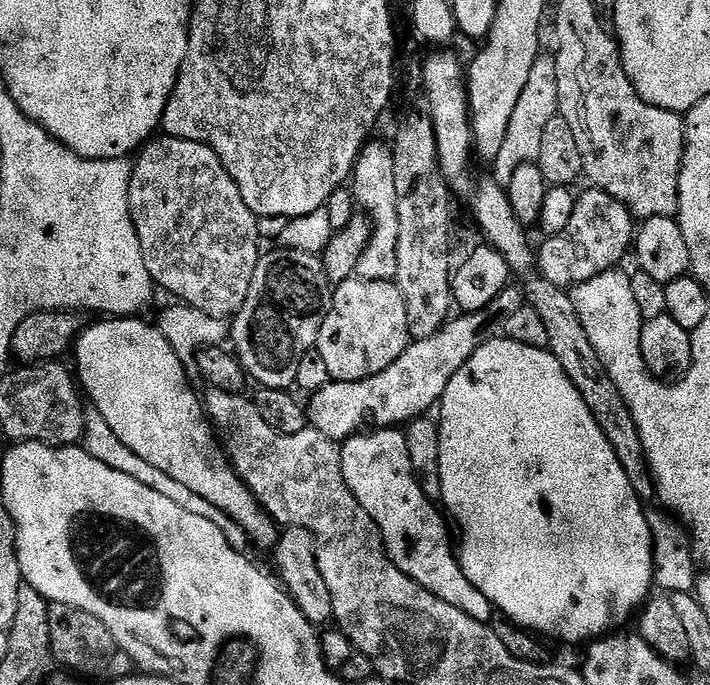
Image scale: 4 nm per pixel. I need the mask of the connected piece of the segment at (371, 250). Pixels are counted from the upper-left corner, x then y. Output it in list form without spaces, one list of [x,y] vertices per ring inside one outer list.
[[[373,139],[365,144],[354,169],[354,195],[356,203],[372,221],[372,237],[366,254],[358,258],[356,276],[362,280],[395,281],[398,274],[398,190],[394,190],[394,157],[387,143]]]

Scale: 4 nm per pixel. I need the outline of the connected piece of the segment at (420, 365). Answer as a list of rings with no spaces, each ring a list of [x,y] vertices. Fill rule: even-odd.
[[[515,286],[506,287],[502,290],[502,294],[498,294],[498,298],[494,298],[494,302],[490,302],[490,306],[449,319],[448,323],[440,327],[438,334],[430,334],[430,338],[412,340],[408,349],[390,366],[386,366],[382,374],[374,374],[370,379],[358,382],[333,380],[331,384],[322,386],[322,390],[311,393],[309,400],[312,401],[307,401],[309,425],[316,431],[326,434],[326,438],[343,442],[351,436],[363,433],[365,429],[379,430],[404,426],[410,420],[416,420],[419,416],[431,413],[431,408],[433,411],[439,405],[440,399],[444,397],[446,386],[450,386],[450,378],[454,378],[454,374],[458,374],[458,370],[466,366],[474,350],[478,350],[486,342],[503,337],[506,322],[510,322],[510,317],[518,314],[518,310],[525,307],[525,304],[526,296],[521,289],[519,292]]]

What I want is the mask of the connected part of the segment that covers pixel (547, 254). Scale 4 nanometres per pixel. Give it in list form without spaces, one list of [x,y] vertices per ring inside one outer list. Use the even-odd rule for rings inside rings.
[[[589,187],[589,192],[580,192],[576,197],[574,214],[562,234],[547,237],[538,248],[538,272],[554,286],[571,290],[578,284],[590,282],[598,274],[613,271],[624,255],[629,255],[638,231],[632,211],[618,198],[606,194],[598,187]]]

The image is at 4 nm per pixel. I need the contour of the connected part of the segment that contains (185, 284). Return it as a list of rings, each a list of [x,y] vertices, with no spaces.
[[[167,134],[149,140],[135,157],[132,166],[132,177],[130,178],[130,198],[128,201],[130,202],[130,214],[134,222],[134,230],[138,234],[138,242],[142,246],[142,262],[148,271],[149,281],[153,285],[161,284],[166,291],[173,292],[177,296],[175,297],[177,301],[197,308],[204,314],[221,318],[235,317],[242,306],[242,302],[246,302],[246,294],[250,294],[250,282],[254,278],[254,270],[258,266],[262,255],[262,247],[260,248],[262,237],[257,216],[252,213],[250,206],[246,206],[234,178],[230,178],[226,166],[222,166],[218,154],[214,154],[211,146],[209,144],[199,144],[193,140],[179,140]]]

